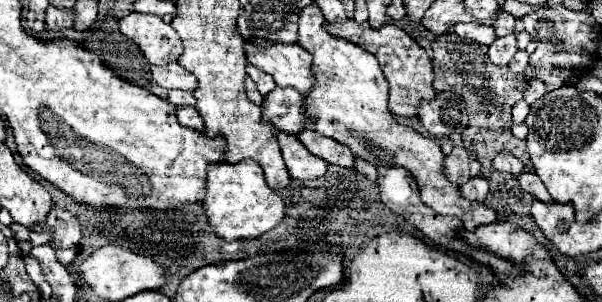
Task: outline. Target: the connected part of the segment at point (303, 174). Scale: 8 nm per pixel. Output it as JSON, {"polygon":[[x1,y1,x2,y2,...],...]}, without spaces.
{"polygon":[[279,133,279,147,285,159,285,165,289,169,289,175,299,181,311,181,319,179,327,173,327,163,319,157,315,157,307,147,295,137,287,133]]}

